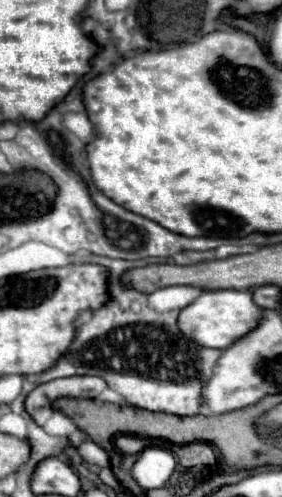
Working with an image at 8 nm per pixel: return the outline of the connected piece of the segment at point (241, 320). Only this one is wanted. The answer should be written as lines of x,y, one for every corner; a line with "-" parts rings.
215,290
215,292
203,292
199,298
195,298
191,304
187,304
177,318
177,328
181,334
199,346
205,348
227,348
235,338
241,338
259,322
259,306
251,302
251,294
245,290

